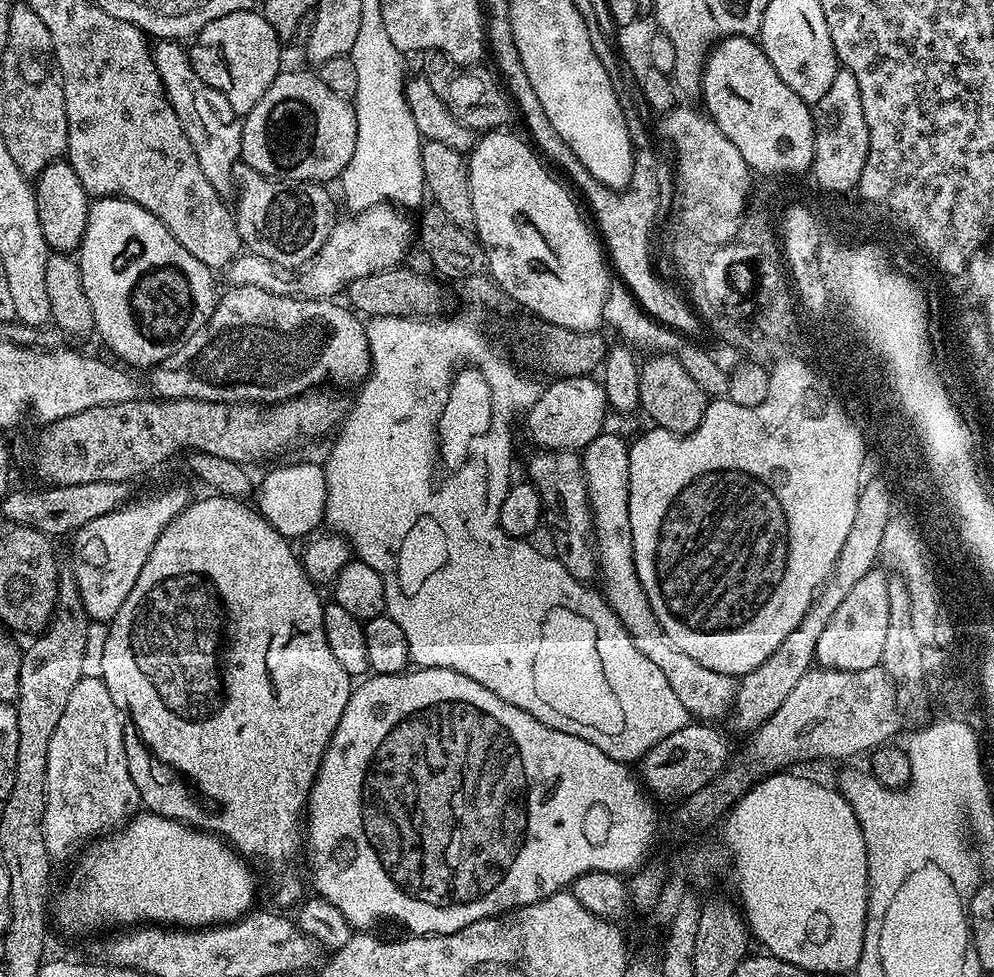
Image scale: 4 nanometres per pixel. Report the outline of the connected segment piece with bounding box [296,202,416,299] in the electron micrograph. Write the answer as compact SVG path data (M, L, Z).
M387 202L375 204L373 207L361 209L358 213L349 215L350 218L339 219L332 225L331 233L327 236L326 242L321 246L318 254L312 260L308 261L299 271L297 293L305 299L333 299L336 293L341 293L342 286L346 286L355 278L364 278L368 274L388 271L399 267L403 260L408 244L413 243L415 227L412 221L408 220L407 213L398 209L395 205Z

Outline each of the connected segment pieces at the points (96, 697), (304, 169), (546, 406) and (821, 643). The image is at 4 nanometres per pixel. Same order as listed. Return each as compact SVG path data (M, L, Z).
M86 677L70 692L65 712L50 738L47 754L46 811L43 814L43 837L53 861L68 859L84 842L89 843L108 832L123 827L141 807L140 795L130 778L126 760L124 721L102 678Z
M281 70L274 78L274 82L270 82L270 90L266 90L266 94L262 94L262 98L258 98L258 106L254 106L254 110L250 110L243 117L240 158L243 163L248 164L254 170L258 170L263 176L273 176L276 180L283 180L285 182L335 181L346 170L350 158L354 158L354 142L357 138L356 109L353 101L349 97L334 94L334 90L330 90L330 86L326 86L326 82L322 82L319 75L312 73L311 76L308 72L288 72L288 70Z
M566 376L553 379L549 388L545 387L539 398L534 402L534 406L528 409L526 419L528 419L528 436L536 443L535 447L540 450L550 452L570 452L583 450L588 447L594 438L602 434L602 429L606 424L606 413L609 411L608 399L604 393L604 385L599 379L587 376Z
M880 570L867 572L862 578L858 578L857 584L850 589L850 594L846 594L846 598L842 598L838 610L834 610L834 614L830 614L830 622L826 622L826 630L822 630L822 634L818 636L815 663L819 665L819 667L837 668L843 672L857 672L858 670L870 670L881 663L882 650L886 650L886 629L890 626L890 594L888 593L888 581L889 577L887 575L883 576Z

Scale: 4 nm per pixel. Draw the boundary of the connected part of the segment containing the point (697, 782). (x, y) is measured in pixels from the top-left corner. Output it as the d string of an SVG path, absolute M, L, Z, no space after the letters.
M690 722L682 726L682 730L670 734L670 738L662 738L658 746L644 753L638 761L638 776L643 787L657 801L682 802L690 794L702 790L702 786L706 786L714 778L718 778L728 767L734 753L727 734L716 728L719 727L708 722Z

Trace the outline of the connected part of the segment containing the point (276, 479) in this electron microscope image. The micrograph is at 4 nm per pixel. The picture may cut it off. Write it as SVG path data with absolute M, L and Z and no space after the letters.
M319 463L288 464L285 468L276 468L261 484L259 481L258 496L259 492L258 511L260 515L265 516L270 526L274 526L274 530L278 530L286 537L311 537L317 531L315 528L325 523L324 507L328 491L324 470Z

